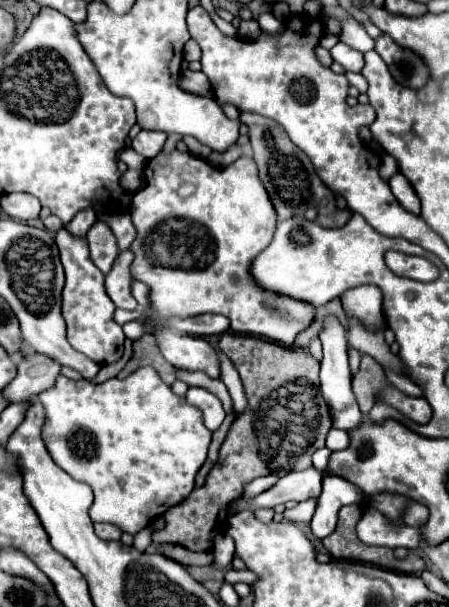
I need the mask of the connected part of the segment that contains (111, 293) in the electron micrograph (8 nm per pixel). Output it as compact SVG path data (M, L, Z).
M130 249L122 251L112 265L110 273L106 275L106 293L120 309L136 309L138 303L132 297L132 275L130 275L130 263L134 261L134 253Z

